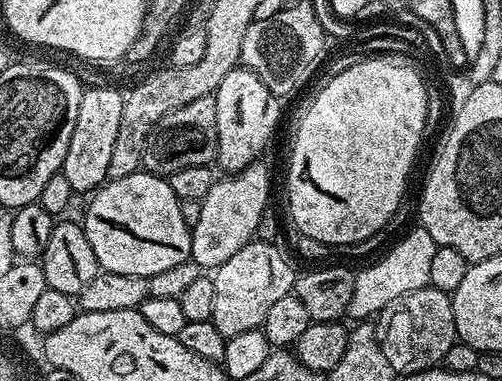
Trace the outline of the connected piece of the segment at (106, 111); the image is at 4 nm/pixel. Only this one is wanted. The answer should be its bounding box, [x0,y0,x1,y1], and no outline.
[62,84,124,194]

